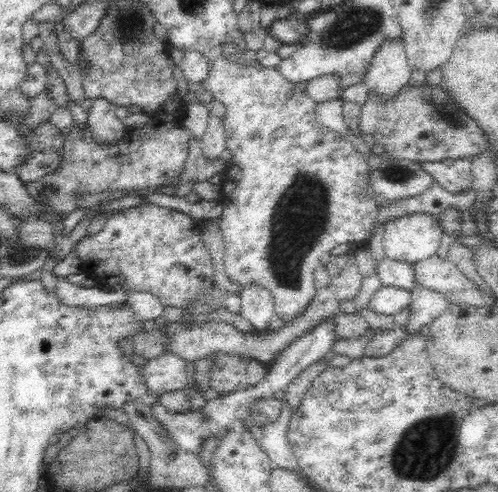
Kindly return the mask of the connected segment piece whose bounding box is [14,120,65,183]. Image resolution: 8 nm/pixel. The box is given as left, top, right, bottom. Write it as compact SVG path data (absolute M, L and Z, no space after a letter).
M46 120L28 134L32 156L14 166L14 172L25 183L34 182L58 170L65 138Z

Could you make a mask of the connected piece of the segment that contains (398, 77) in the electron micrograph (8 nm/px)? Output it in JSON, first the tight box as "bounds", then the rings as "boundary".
{"bounds":[364,38,411,100],"boundary":[[[400,38],[382,42],[376,50],[370,68],[364,76],[364,84],[369,92],[373,92],[380,100],[394,100],[404,84],[408,84],[411,77],[406,51]]]}

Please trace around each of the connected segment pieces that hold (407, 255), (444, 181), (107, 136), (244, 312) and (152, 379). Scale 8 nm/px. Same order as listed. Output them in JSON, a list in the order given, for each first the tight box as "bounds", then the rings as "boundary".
[{"bounds":[383,213,442,265],"boundary":[[[428,213],[405,214],[386,225],[383,250],[386,257],[413,265],[438,250],[442,234],[439,217]]]},{"bounds":[422,158,473,194],"boundary":[[[468,158],[453,160],[451,165],[440,162],[422,162],[422,167],[432,173],[435,182],[452,194],[470,190],[473,185],[471,162]]]},{"bounds":[87,99,128,144],"boundary":[[[106,99],[93,100],[88,110],[87,125],[92,133],[92,139],[98,144],[116,144],[125,138],[128,130],[114,114],[116,105]]]},{"bounds":[239,284,275,332],"boundary":[[[251,284],[240,291],[239,297],[241,300],[239,314],[250,322],[250,331],[266,332],[270,319],[275,315],[272,293],[258,284]]]},{"bounds":[140,353,186,397],"boundary":[[[164,353],[149,359],[142,368],[140,375],[148,393],[160,397],[162,394],[183,390],[186,384],[186,361],[172,353]]]}]

